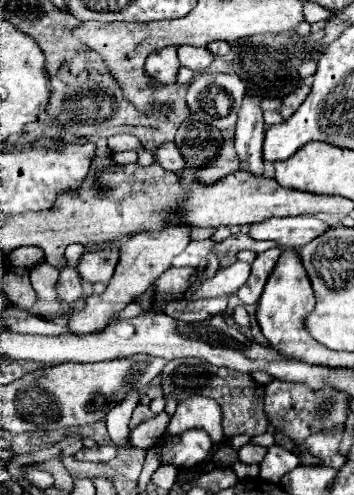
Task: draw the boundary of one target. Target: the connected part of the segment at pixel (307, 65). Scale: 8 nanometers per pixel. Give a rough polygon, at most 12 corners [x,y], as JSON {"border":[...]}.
{"border":[[306,58],[298,66],[300,80],[316,74],[316,58]]}

